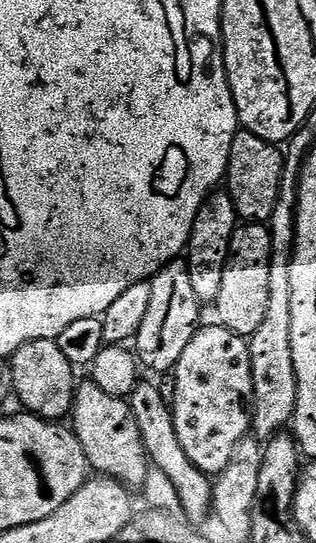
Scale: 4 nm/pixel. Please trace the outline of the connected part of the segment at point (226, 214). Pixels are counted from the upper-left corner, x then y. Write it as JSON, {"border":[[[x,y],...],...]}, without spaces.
{"border":[[[214,191],[209,195],[194,219],[194,227],[190,231],[186,250],[186,260],[190,280],[193,281],[194,295],[198,295],[201,306],[211,306],[219,297],[222,277],[231,254],[231,240],[234,239],[234,233],[240,224],[240,212],[236,210],[236,203],[231,193],[227,191]]]}

